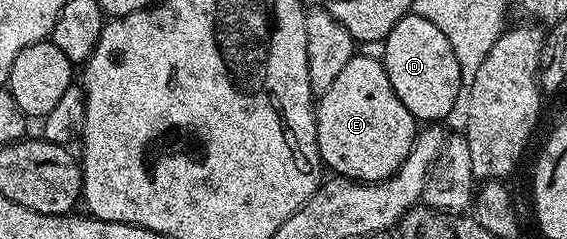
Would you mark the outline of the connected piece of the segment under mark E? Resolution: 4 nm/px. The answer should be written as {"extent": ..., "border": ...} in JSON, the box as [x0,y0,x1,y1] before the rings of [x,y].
{"extent":[314,54,419,184],"border":[[[361,54],[352,57],[332,86],[317,97],[314,117],[323,165],[329,171],[331,168],[335,177],[361,180],[363,184],[390,177],[408,158],[419,130],[408,106],[396,98],[382,61]]]}

